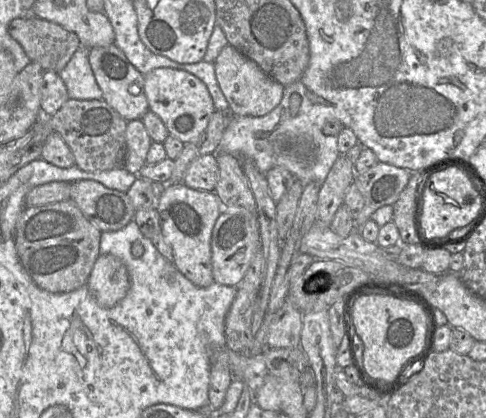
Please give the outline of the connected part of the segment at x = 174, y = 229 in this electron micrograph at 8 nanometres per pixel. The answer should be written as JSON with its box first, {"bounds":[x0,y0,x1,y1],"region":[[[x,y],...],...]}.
{"bounds":[155,182,224,288],"region":[[[183,182],[166,184],[165,191],[155,205],[160,216],[161,233],[166,242],[172,247],[174,265],[188,280],[201,288],[208,287],[214,283],[211,235],[218,217],[224,212],[223,205],[215,192],[195,190],[187,187]]]}

